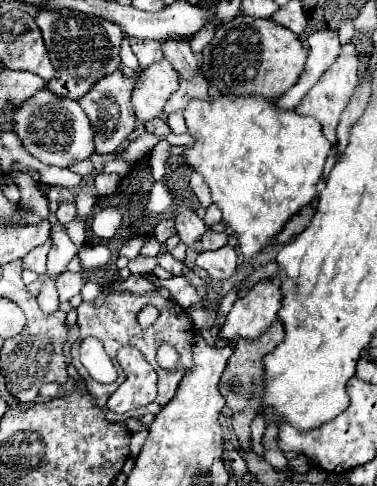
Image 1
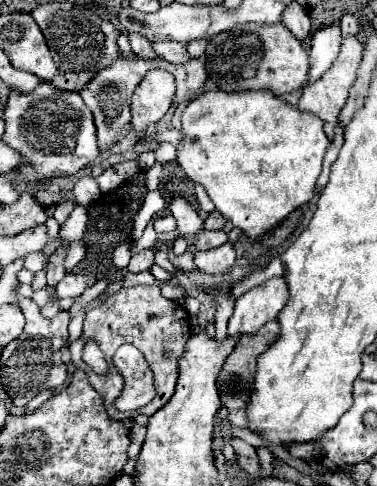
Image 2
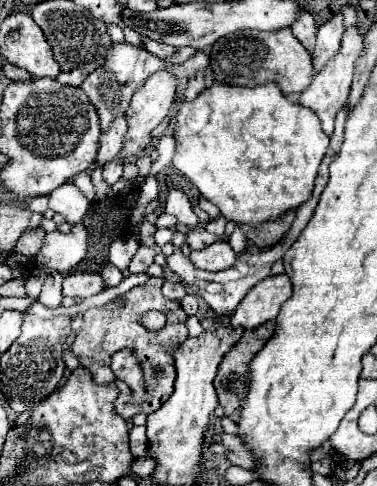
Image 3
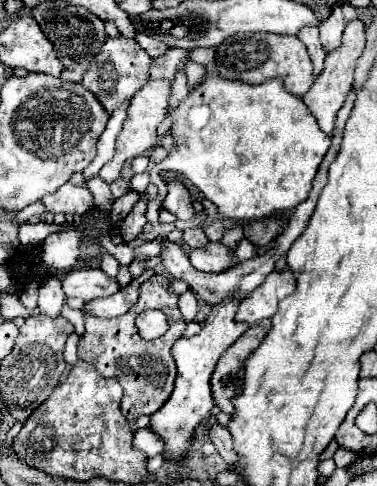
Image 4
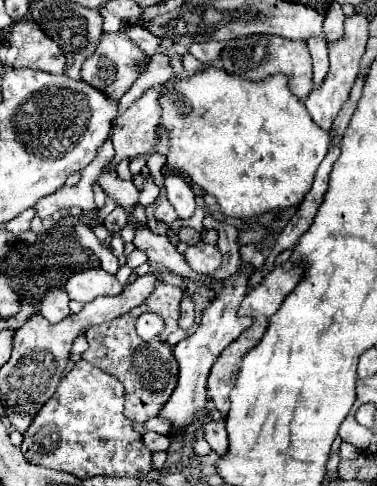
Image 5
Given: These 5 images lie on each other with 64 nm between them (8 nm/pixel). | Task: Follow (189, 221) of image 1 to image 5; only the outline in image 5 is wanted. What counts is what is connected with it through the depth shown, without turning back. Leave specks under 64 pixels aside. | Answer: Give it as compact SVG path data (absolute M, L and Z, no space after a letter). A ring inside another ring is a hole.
M166 174L164 186L166 186L166 192L168 192L168 200L176 208L178 218L182 218L182 220L190 218L194 214L194 208L196 208L194 190L190 188L190 184L178 174Z

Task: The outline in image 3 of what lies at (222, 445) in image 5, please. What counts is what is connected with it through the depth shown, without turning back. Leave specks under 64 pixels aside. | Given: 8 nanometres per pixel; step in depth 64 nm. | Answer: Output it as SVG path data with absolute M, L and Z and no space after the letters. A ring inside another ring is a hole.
M222 432L222 434L220 434L220 442L226 446L226 458L228 458L234 466L240 466L240 468L252 470L252 466L254 466L252 452L242 444L240 438L236 438L234 434Z

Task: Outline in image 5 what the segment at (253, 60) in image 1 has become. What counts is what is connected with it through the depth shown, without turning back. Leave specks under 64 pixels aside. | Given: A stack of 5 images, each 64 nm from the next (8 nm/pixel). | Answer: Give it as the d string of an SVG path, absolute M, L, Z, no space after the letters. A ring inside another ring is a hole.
M242 36L240 40L230 40L226 48L222 50L222 68L230 74L238 74L248 80L262 80L272 74L284 74L288 76L290 90L300 98L308 98L312 92L312 60L306 48L306 42L298 40L284 40L280 36Z

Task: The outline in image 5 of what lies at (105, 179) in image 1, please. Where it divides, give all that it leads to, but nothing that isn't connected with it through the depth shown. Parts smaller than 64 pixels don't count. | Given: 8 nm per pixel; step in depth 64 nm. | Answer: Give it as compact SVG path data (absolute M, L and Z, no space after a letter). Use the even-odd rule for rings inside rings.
M148 88L142 98L138 98L122 116L116 118L110 136L116 150L114 164L126 158L132 160L136 156L146 156L154 150L158 140L156 128L160 120L158 96L158 88Z

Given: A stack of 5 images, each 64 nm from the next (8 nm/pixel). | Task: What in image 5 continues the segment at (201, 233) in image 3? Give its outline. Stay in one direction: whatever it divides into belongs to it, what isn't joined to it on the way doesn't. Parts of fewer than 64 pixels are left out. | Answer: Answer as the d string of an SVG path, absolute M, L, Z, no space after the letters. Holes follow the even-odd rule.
M182 226L176 230L176 236L178 236L178 242L184 242L186 246L194 246L200 242L200 232L196 232L194 228Z

